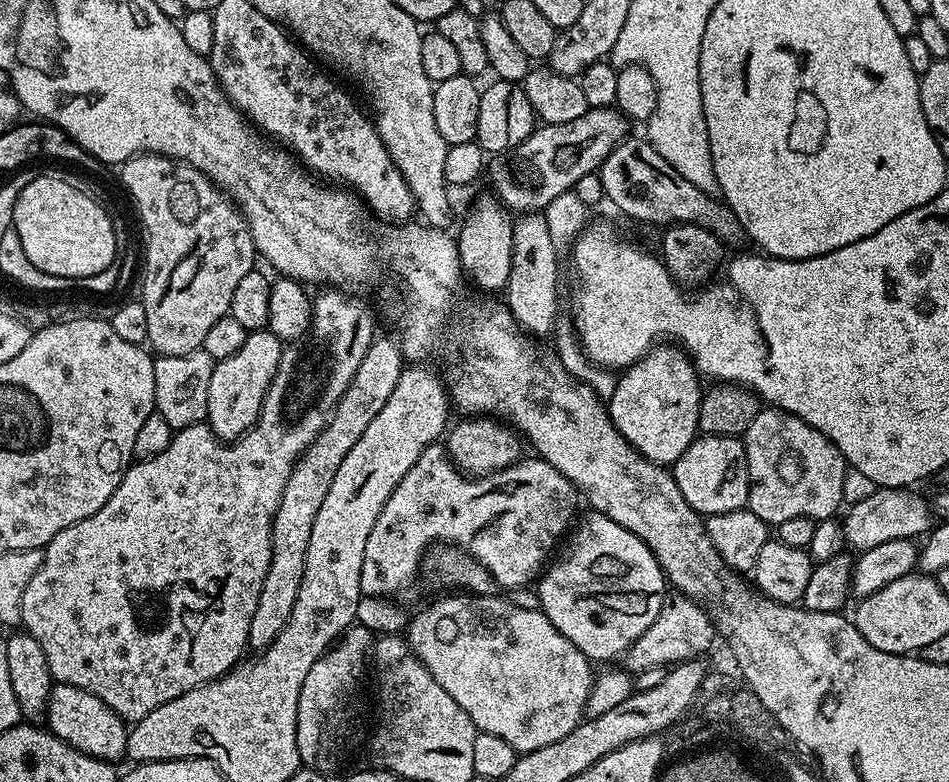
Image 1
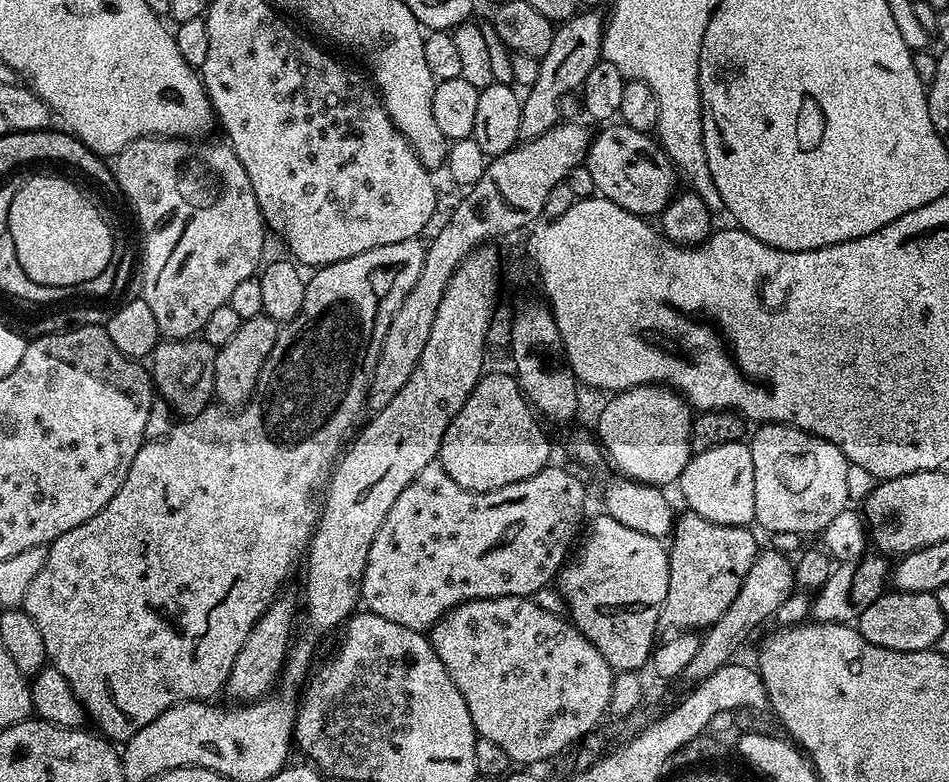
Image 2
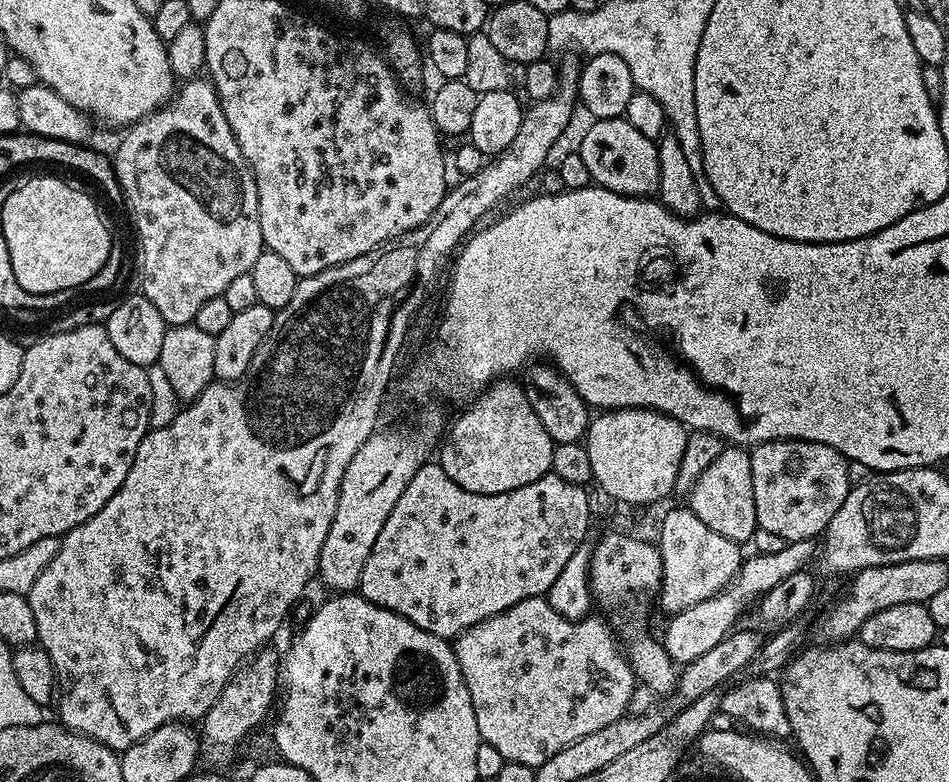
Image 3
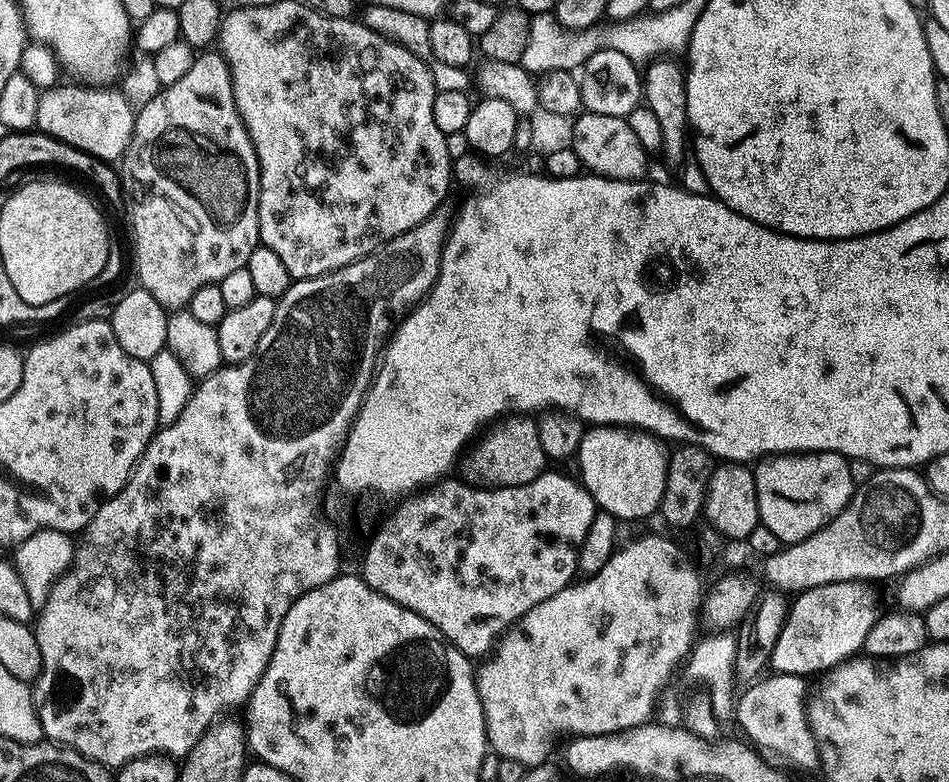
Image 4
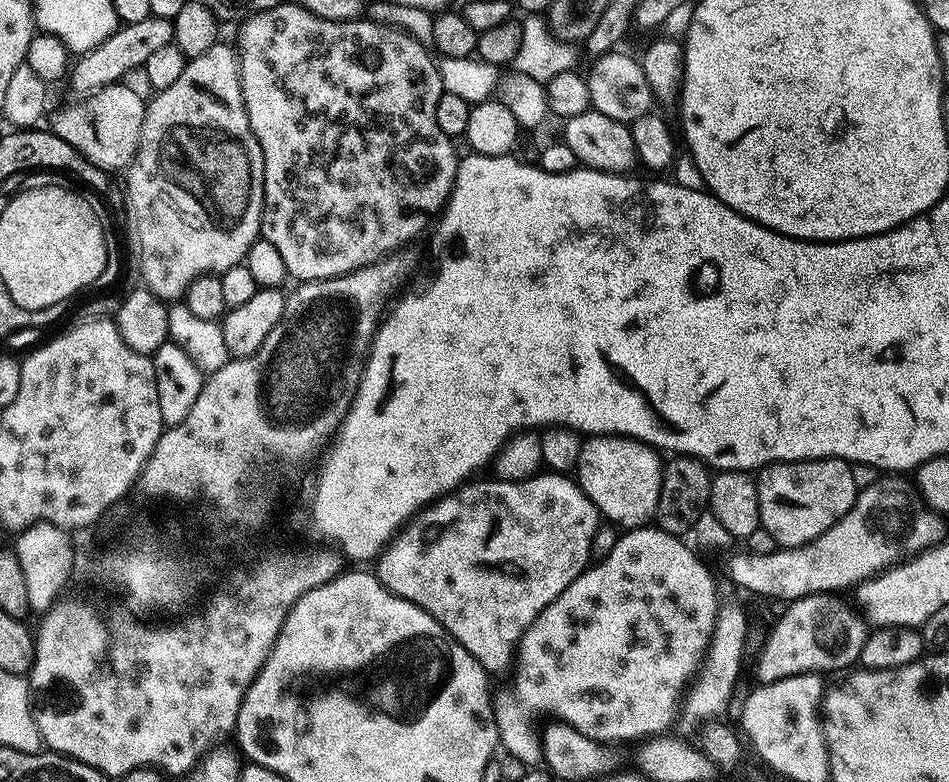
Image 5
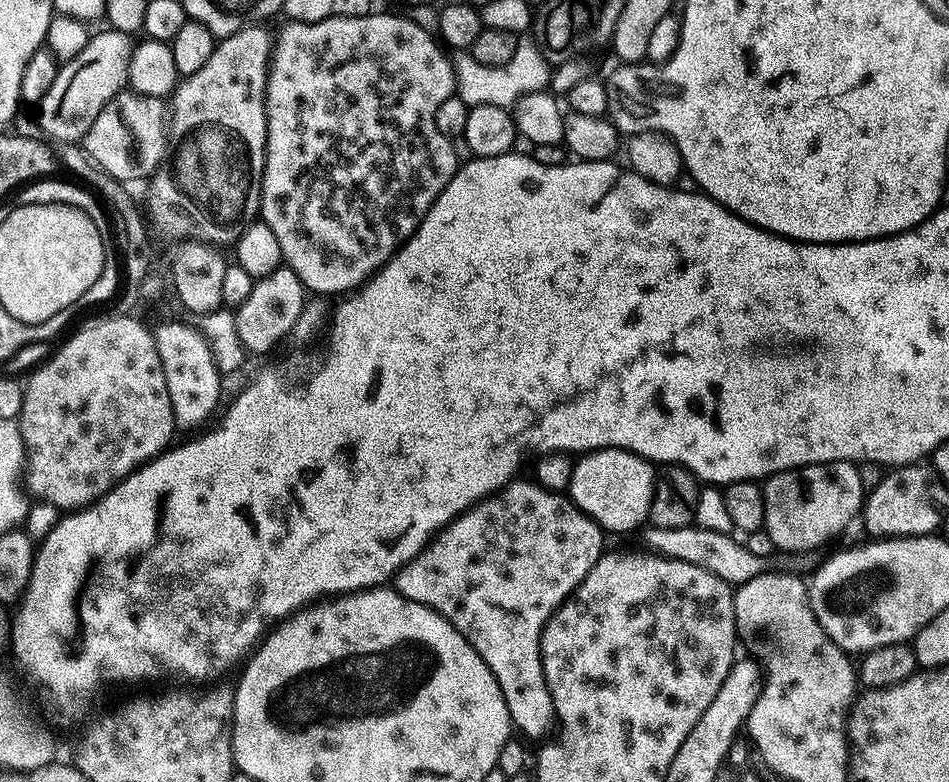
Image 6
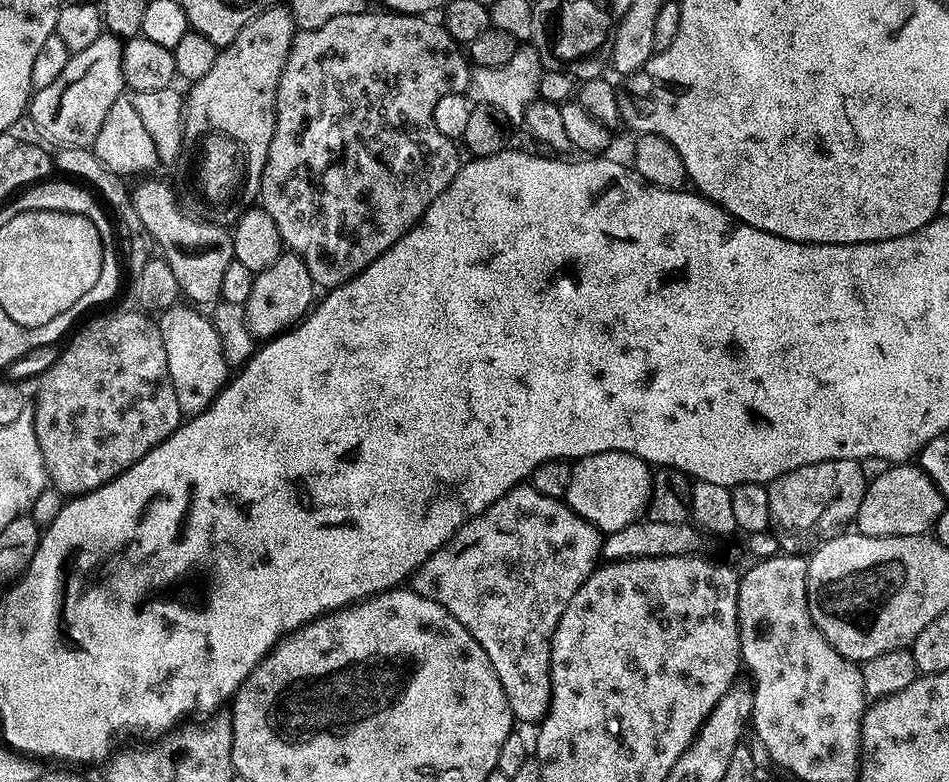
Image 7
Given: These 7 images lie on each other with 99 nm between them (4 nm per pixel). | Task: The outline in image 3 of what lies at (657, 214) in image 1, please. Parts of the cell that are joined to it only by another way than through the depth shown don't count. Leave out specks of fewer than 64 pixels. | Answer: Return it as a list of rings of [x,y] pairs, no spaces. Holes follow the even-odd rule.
[[[623,118],[593,119],[590,124],[580,140],[578,151],[582,162],[586,162],[586,170],[590,170],[592,184],[623,196],[651,197],[658,186],[657,141],[634,130],[634,126]]]

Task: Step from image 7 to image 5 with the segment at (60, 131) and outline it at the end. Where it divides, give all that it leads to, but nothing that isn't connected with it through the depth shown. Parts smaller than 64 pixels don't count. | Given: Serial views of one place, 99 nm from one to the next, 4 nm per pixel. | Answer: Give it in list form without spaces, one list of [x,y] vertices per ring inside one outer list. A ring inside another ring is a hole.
[[[148,16],[146,22],[134,22],[117,27],[111,36],[106,37],[97,48],[91,48],[79,57],[80,60],[71,65],[70,75],[66,83],[72,87],[72,92],[77,98],[87,98],[93,92],[99,92],[107,84],[115,84],[125,79],[127,72],[143,69],[146,58],[162,46],[173,43],[172,21],[163,20],[157,16]]]

